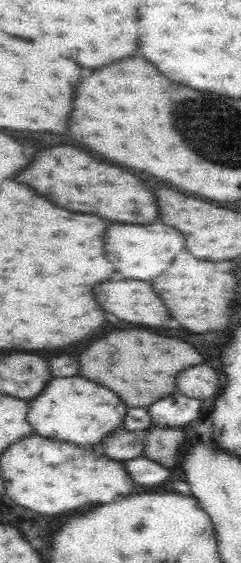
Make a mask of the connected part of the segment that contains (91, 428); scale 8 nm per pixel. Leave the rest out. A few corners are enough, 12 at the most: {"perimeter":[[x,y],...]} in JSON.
{"perimeter":[[76,375],[27,400],[34,434],[91,448],[122,425],[108,389]]}

